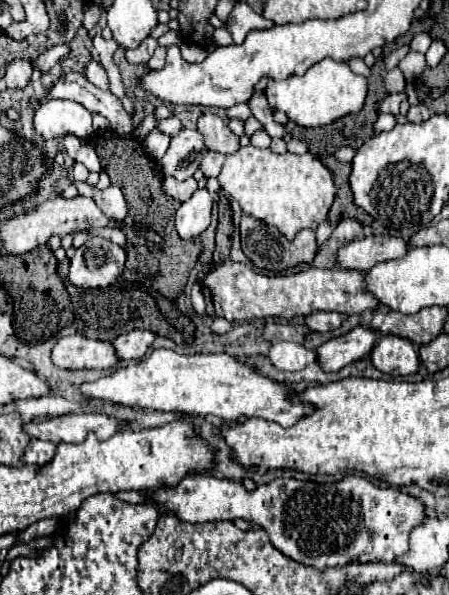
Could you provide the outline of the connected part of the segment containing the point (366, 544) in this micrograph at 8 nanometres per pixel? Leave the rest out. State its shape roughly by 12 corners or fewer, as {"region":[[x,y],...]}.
{"region":[[187,474],[141,494],[189,524],[249,520],[315,568],[393,562],[423,504],[347,476],[247,492]]}

